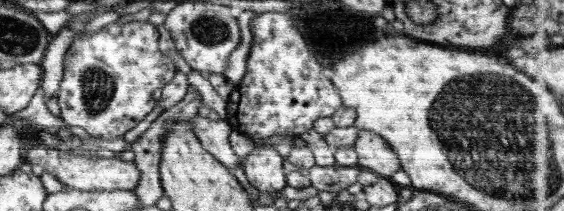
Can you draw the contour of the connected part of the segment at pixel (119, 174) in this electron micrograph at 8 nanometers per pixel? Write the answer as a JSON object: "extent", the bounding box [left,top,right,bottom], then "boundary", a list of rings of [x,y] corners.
{"extent":[23,146,141,192],"boundary":[[[35,146],[28,149],[26,155],[23,155],[23,159],[31,165],[40,165],[45,172],[54,174],[54,177],[57,177],[58,181],[61,181],[68,188],[83,192],[132,191],[141,176],[140,170],[133,162],[123,161],[119,157],[75,156],[74,154],[66,154],[62,150]]]}

